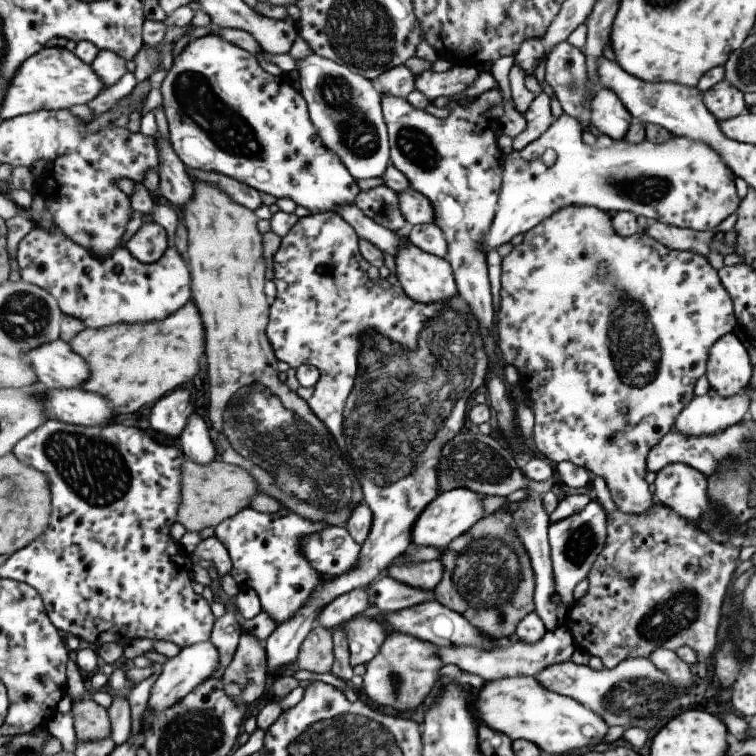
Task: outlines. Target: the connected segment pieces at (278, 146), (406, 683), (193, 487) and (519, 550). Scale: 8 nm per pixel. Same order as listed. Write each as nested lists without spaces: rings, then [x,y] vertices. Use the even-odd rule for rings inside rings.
[[[204,31],[180,52],[166,78],[157,86],[166,116],[170,143],[188,169],[216,172],[238,180],[261,194],[288,198],[296,206],[317,212],[338,212],[344,204],[355,204],[360,188],[342,160],[322,144],[320,134],[310,121],[302,94],[285,77],[271,76],[262,69],[255,56],[236,47],[232,41]]]
[[[389,632],[378,654],[368,662],[364,683],[360,694],[372,700],[375,706],[394,708],[398,712],[414,710],[435,688],[440,676],[438,672],[445,666],[438,656],[438,647],[427,641],[418,640],[410,634]]]
[[[185,457],[182,462],[182,486],[180,486],[180,508],[176,512],[176,522],[188,532],[198,532],[205,528],[218,527],[233,518],[240,510],[248,507],[250,500],[258,493],[256,480],[244,468],[223,462],[217,457],[210,464],[196,464]]]
[[[499,508],[446,547],[439,559],[444,566],[443,578],[433,590],[437,602],[464,616],[484,638],[501,642],[514,639],[520,620],[535,611],[534,572],[516,534],[512,513]]]

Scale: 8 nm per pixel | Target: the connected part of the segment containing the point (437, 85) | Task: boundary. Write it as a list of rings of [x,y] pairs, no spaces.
[[[452,67],[446,72],[426,70],[416,75],[415,90],[424,94],[430,102],[438,97],[463,93],[480,76],[476,67]]]

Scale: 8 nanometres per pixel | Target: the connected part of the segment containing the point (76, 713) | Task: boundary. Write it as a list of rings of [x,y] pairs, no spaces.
[[[88,693],[82,700],[74,700],[71,712],[79,741],[90,742],[111,737],[112,726],[107,709],[94,702],[93,694]]]

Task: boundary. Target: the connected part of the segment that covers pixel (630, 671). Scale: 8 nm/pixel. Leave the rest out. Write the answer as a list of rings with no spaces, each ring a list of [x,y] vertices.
[[[626,658],[616,668],[592,670],[590,666],[574,664],[566,660],[561,664],[546,666],[533,676],[546,690],[572,698],[586,708],[594,710],[608,726],[644,728],[648,718],[664,714],[667,704],[673,704],[676,696],[670,678],[658,670],[647,658]]]

